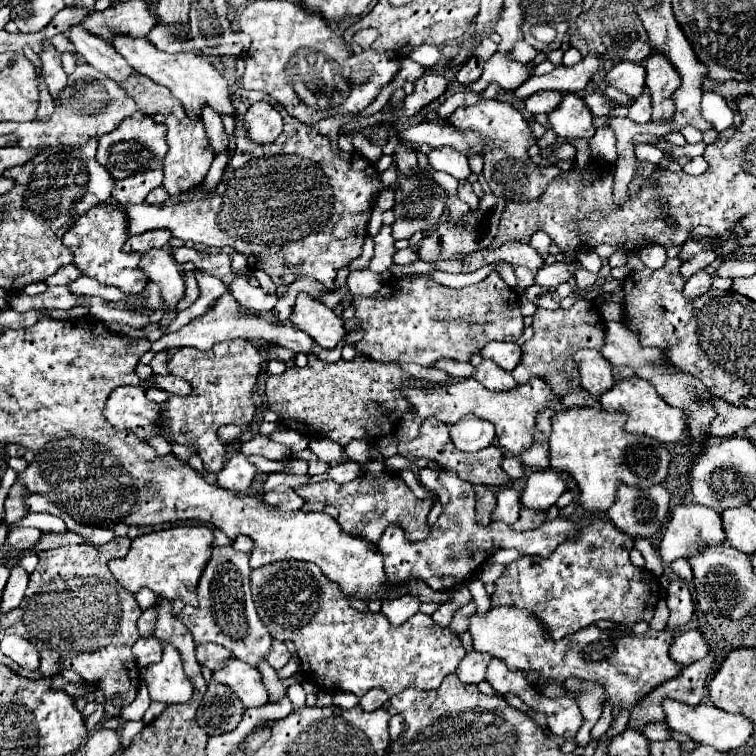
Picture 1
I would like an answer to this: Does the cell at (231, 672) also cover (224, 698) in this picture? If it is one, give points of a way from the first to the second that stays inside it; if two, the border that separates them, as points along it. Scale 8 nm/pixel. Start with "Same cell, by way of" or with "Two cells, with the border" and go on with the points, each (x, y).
Two cells, with the border (212, 680), (229, 687), (238, 696), (238, 699), (244, 704), (245, 708)

